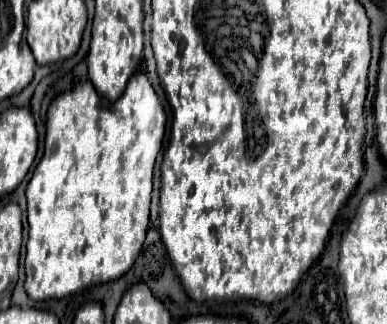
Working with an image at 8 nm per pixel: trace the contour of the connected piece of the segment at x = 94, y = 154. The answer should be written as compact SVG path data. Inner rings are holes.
M145 74L127 82L117 102L101 98L91 82L57 96L47 114L45 154L27 186L29 240L25 256L25 292L31 300L65 298L85 288L121 278L137 260L149 228L155 158L165 134L165 112Z

